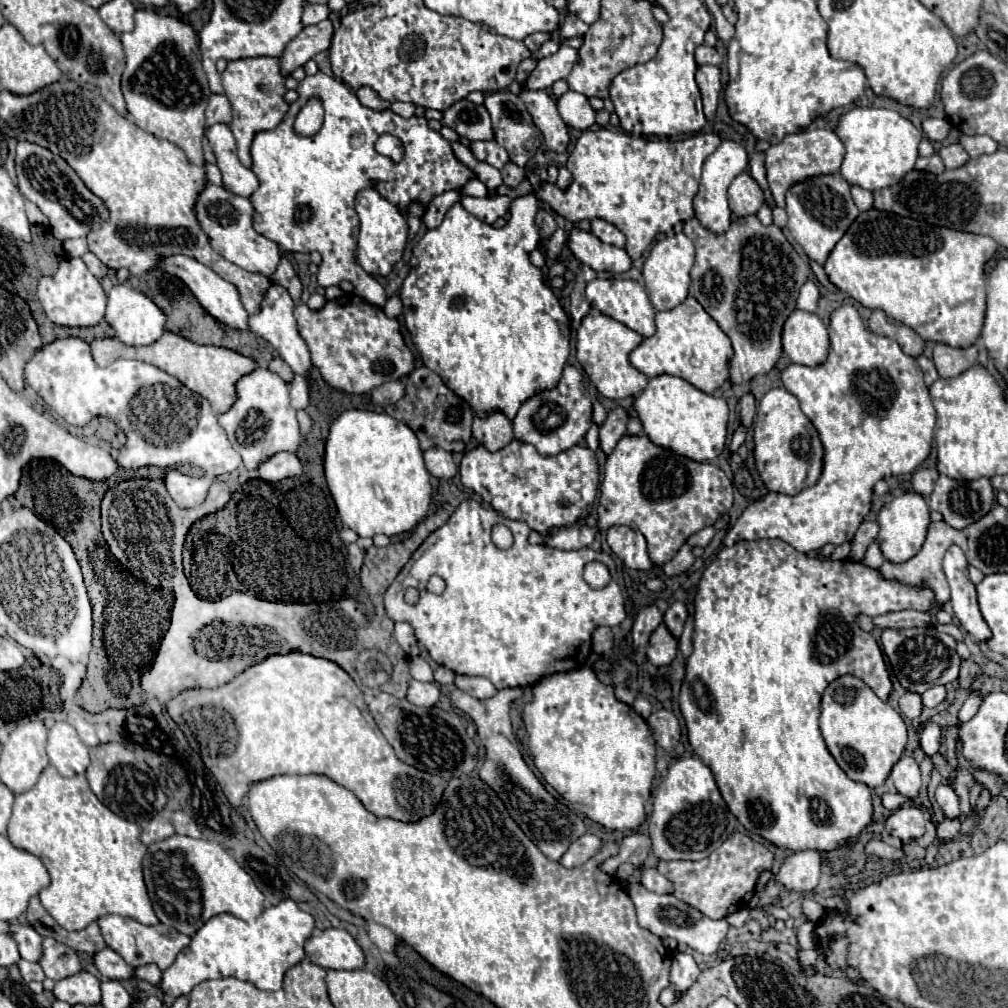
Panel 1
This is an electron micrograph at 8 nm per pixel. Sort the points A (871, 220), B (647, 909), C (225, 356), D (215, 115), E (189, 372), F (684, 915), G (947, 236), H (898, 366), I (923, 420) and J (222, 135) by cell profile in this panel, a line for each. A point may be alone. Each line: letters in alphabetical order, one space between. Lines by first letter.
A G
B F
C E
D
H I
J

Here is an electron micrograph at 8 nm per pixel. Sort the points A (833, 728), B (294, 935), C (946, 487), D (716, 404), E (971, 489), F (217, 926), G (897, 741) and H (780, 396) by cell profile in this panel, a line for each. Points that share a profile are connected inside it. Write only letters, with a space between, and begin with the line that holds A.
A G
B F
C E
D
H

